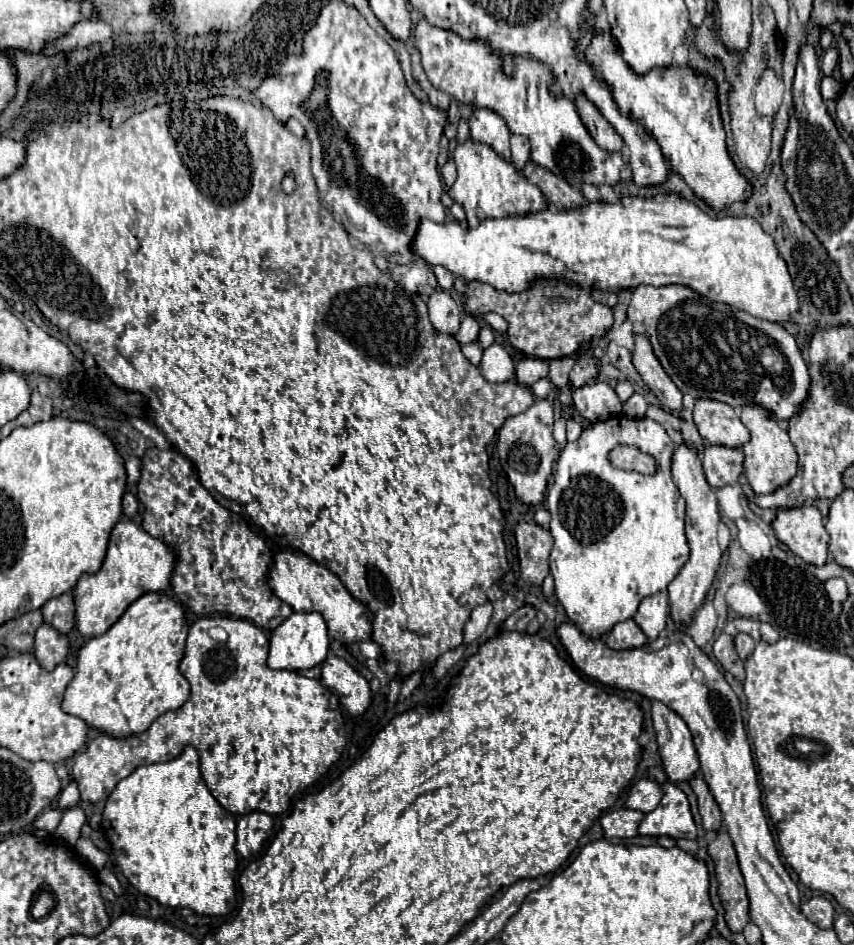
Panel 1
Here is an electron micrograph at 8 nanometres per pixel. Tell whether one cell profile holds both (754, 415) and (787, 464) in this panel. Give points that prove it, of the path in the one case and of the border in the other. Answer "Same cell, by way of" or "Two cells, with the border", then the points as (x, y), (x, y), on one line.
Same cell, by way of (768, 443)

